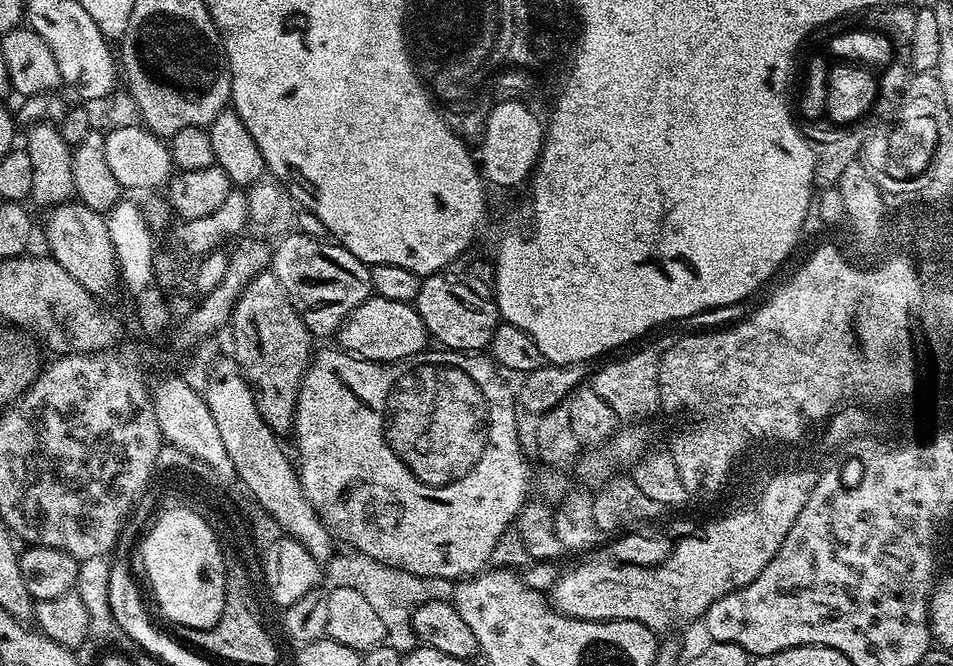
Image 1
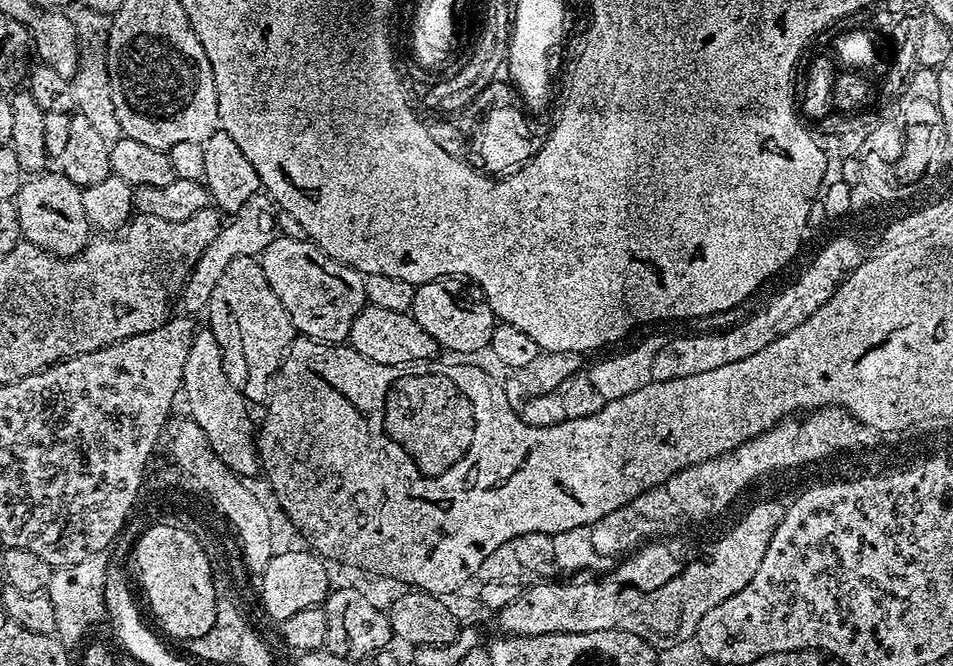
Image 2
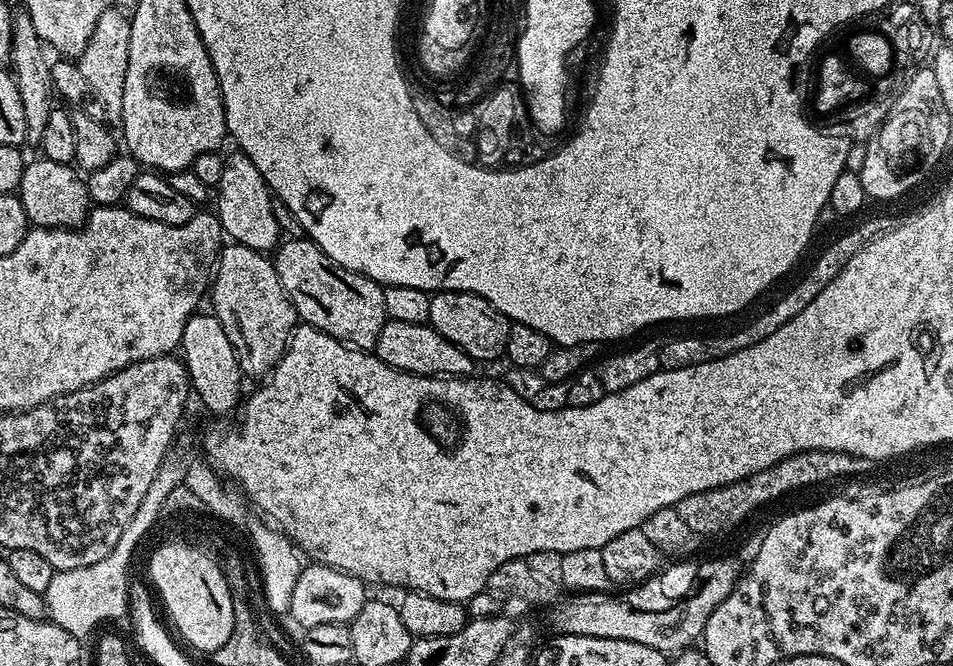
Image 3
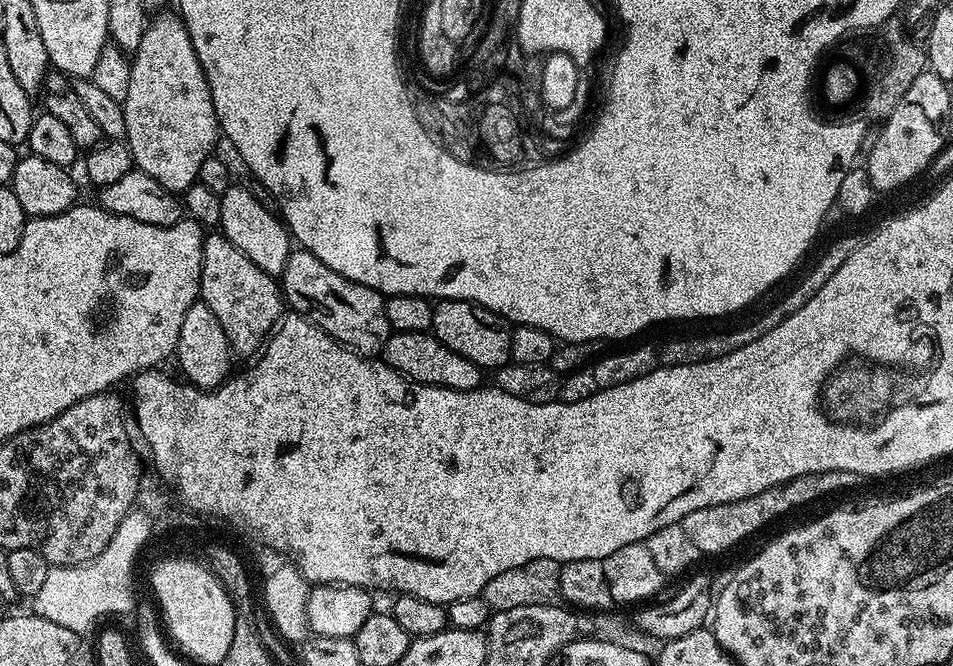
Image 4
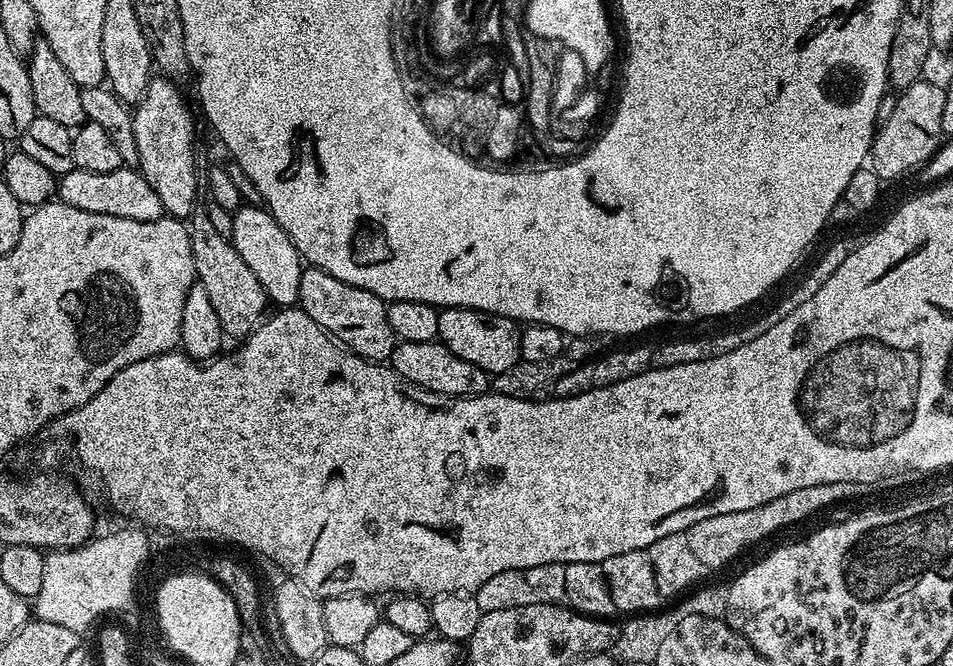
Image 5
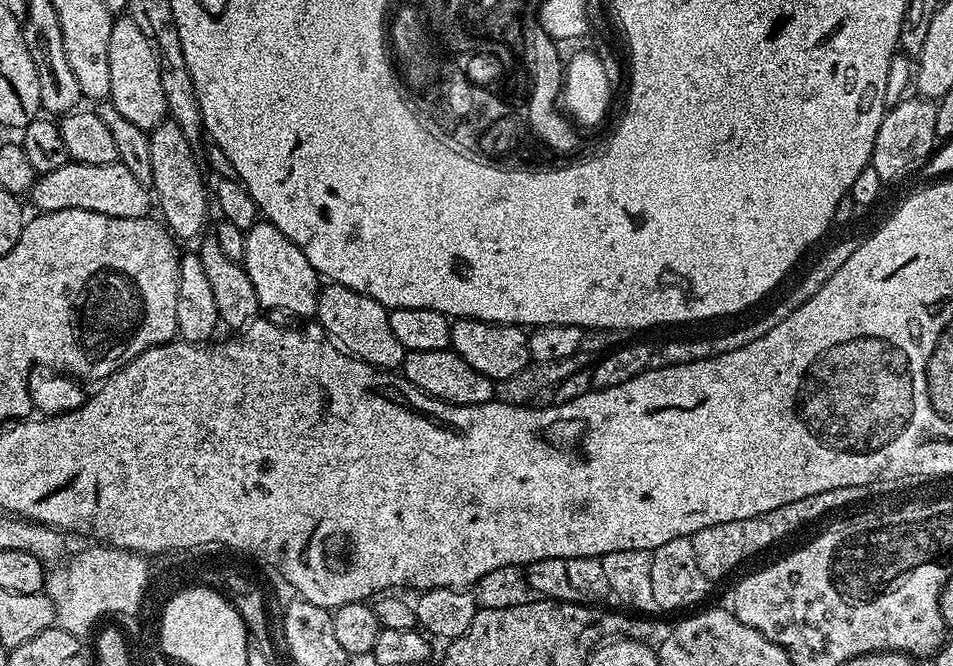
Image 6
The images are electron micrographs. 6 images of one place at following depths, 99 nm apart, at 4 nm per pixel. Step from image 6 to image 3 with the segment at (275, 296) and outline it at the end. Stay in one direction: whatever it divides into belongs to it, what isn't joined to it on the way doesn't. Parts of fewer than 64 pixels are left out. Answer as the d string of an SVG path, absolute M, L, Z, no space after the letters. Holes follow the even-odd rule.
M236 150L233 153L232 157L228 156L223 161L222 178L214 189L214 211L220 217L223 235L229 241L250 246L256 252L271 253L282 240L282 231L271 209L273 195L258 166L254 166L254 162L250 162L243 152Z

